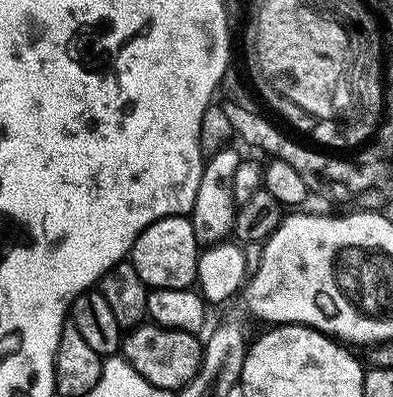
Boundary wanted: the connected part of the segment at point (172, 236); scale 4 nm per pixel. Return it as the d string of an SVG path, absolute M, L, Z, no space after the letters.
M167 216L146 226L146 230L138 234L130 253L130 262L134 270L138 270L138 278L142 278L149 289L178 290L192 288L197 283L201 253L202 245L196 241L191 219L188 216Z

